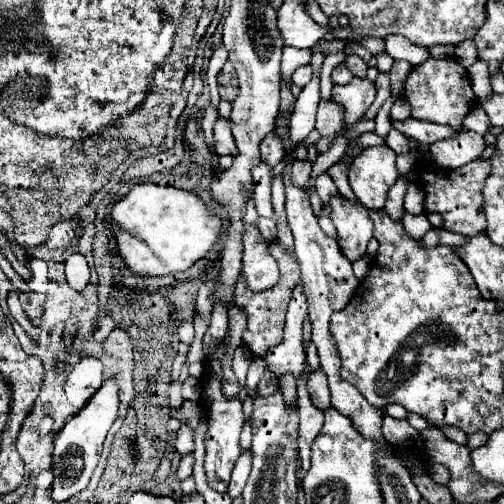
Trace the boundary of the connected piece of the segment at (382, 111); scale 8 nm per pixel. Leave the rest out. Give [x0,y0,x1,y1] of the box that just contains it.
[375,96,397,140]

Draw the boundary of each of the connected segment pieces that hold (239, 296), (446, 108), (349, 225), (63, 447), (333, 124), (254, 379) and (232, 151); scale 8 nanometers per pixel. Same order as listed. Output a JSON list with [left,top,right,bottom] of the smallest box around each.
[[235,242,301,356],[405,58,475,128],[331,194,373,262],[51,378,119,502],[315,102,345,136],[239,358,266,402],[215,118,239,156]]

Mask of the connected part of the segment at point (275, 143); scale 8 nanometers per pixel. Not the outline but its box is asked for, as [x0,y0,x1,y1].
[261,132,285,166]

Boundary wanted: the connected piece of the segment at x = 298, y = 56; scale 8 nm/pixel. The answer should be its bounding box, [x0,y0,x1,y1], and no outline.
[281,46,311,86]

